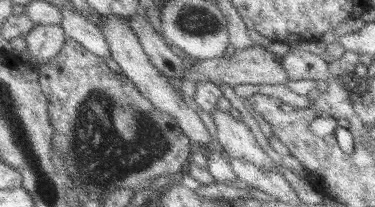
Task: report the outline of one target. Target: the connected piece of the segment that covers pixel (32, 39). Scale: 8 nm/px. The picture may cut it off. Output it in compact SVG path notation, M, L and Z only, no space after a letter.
M59 24L34 25L23 36L29 55L31 53L31 56L41 63L45 63L48 59L57 55L66 40L62 27Z

